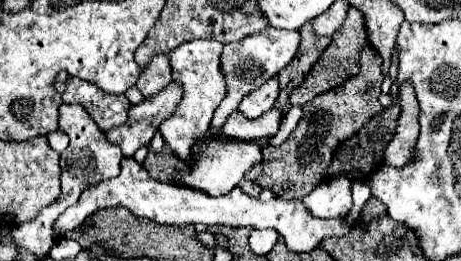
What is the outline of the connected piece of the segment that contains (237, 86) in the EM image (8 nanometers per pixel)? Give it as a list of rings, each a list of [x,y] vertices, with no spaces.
[[[269,27],[261,33],[251,35],[251,37],[245,37],[243,41],[227,43],[223,47],[223,53],[221,53],[221,71],[225,75],[227,95],[225,95],[225,99],[221,101],[221,105],[217,107],[217,111],[213,115],[209,135],[215,137],[215,133],[221,133],[221,125],[231,115],[231,111],[237,109],[241,99],[249,91],[263,85],[267,79],[275,77],[295,57],[297,47],[299,47],[299,31],[285,31],[285,29],[275,29],[275,27]]]

